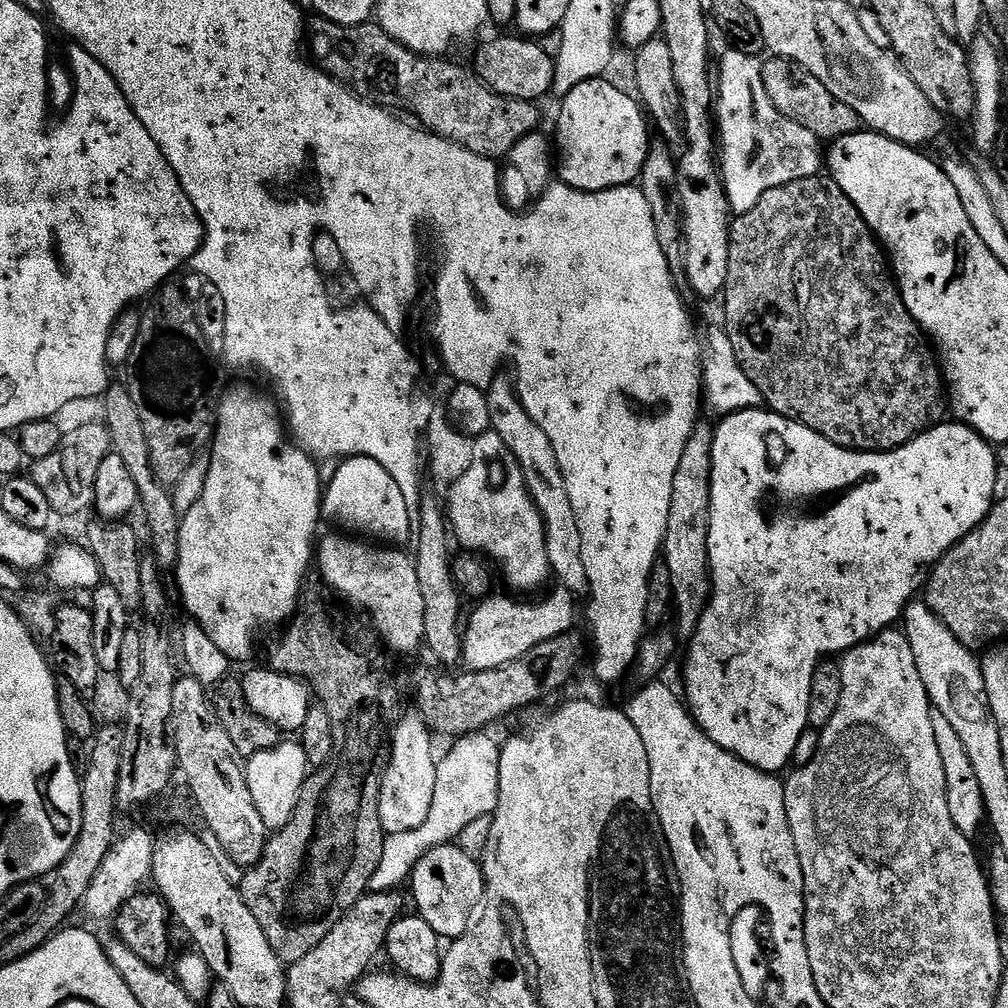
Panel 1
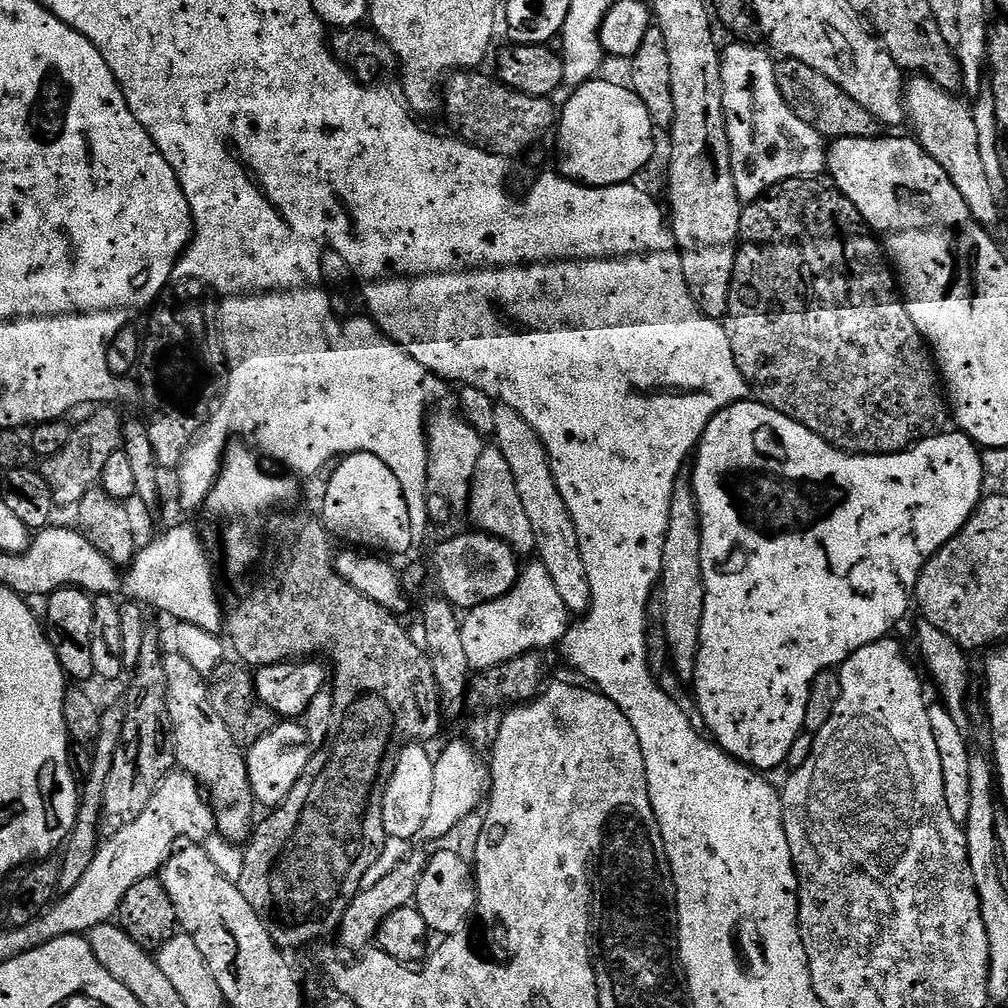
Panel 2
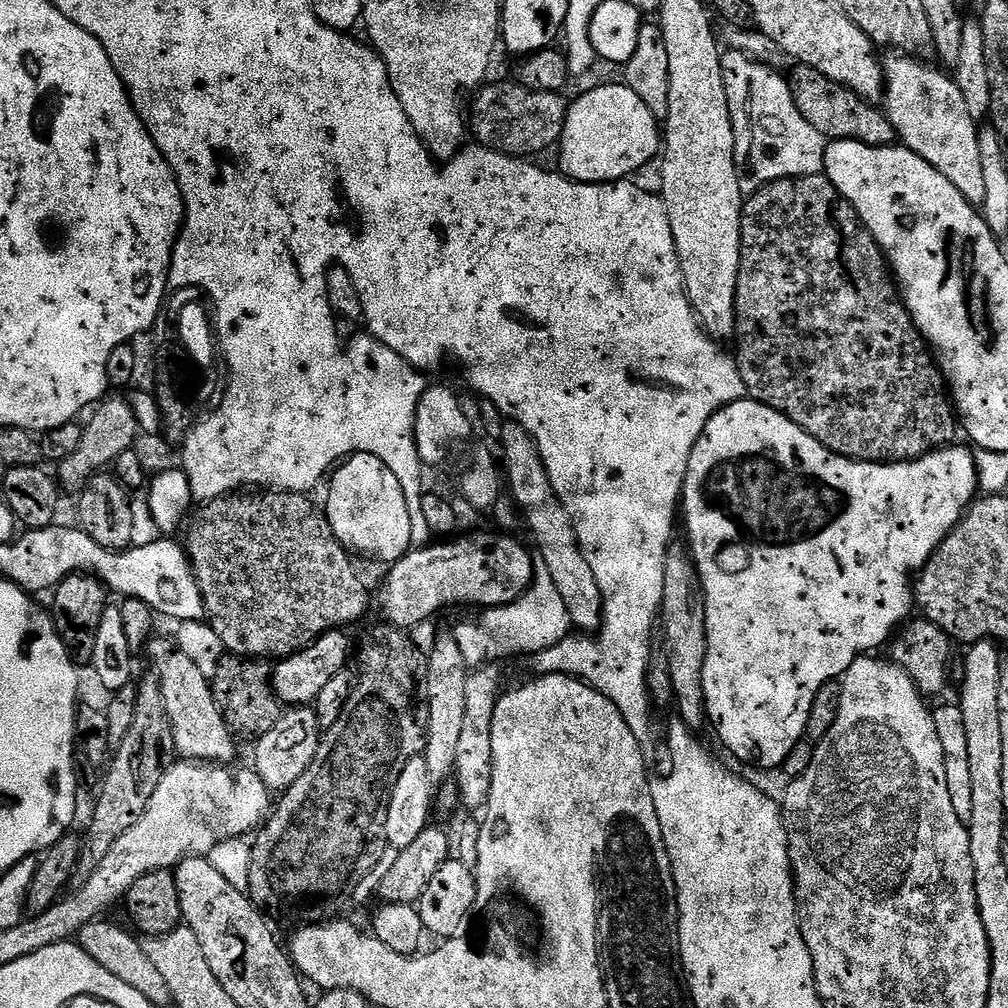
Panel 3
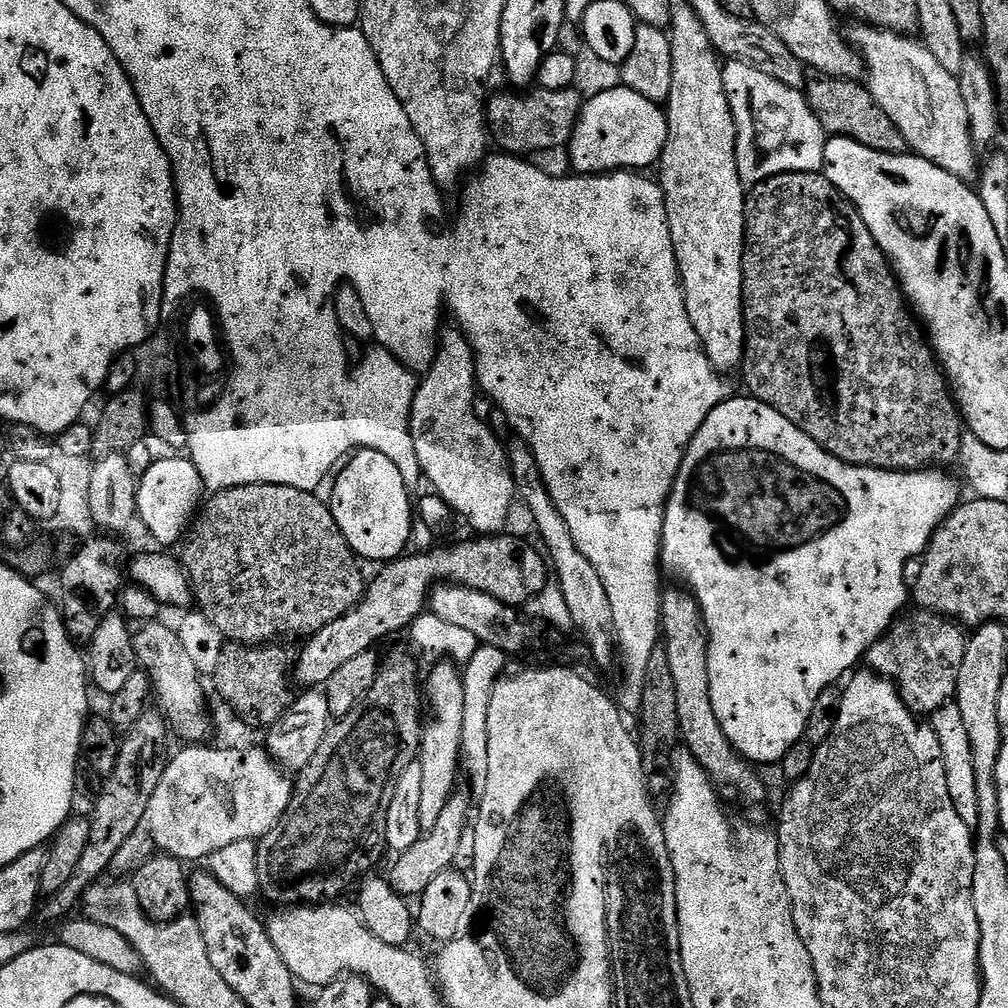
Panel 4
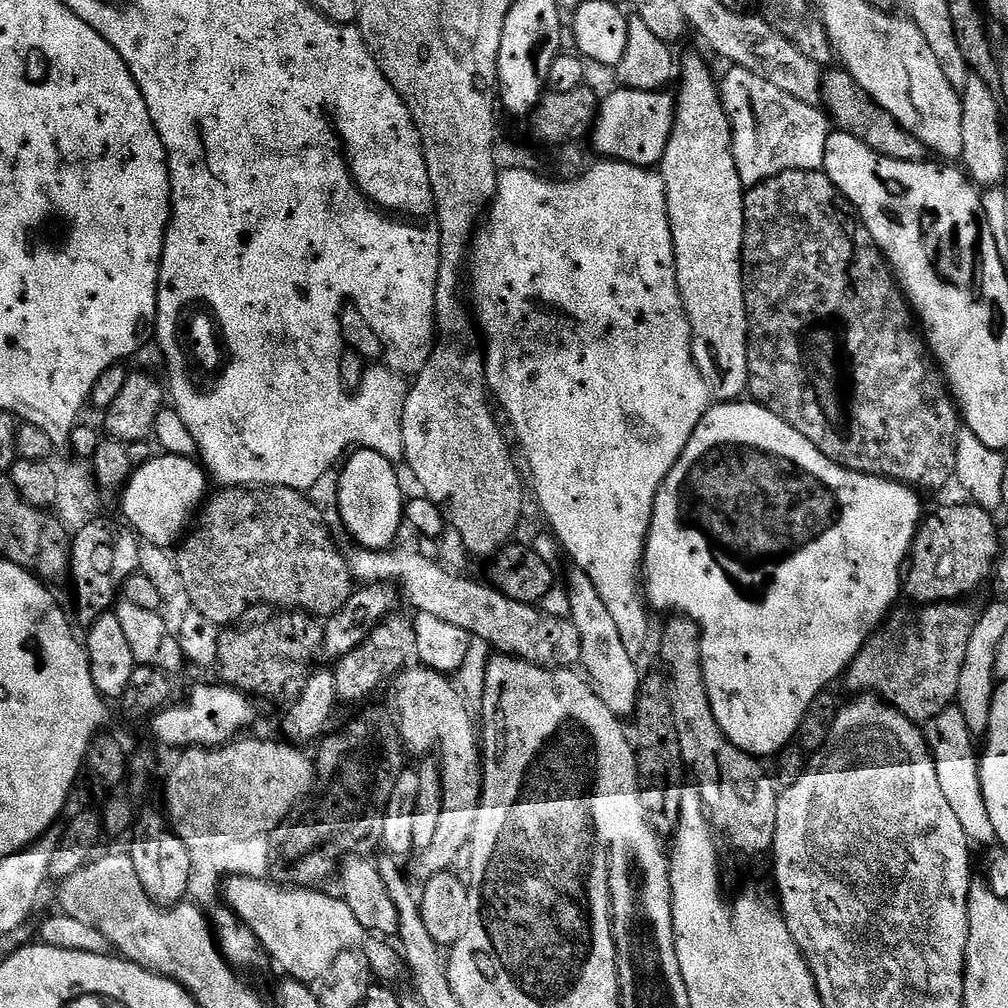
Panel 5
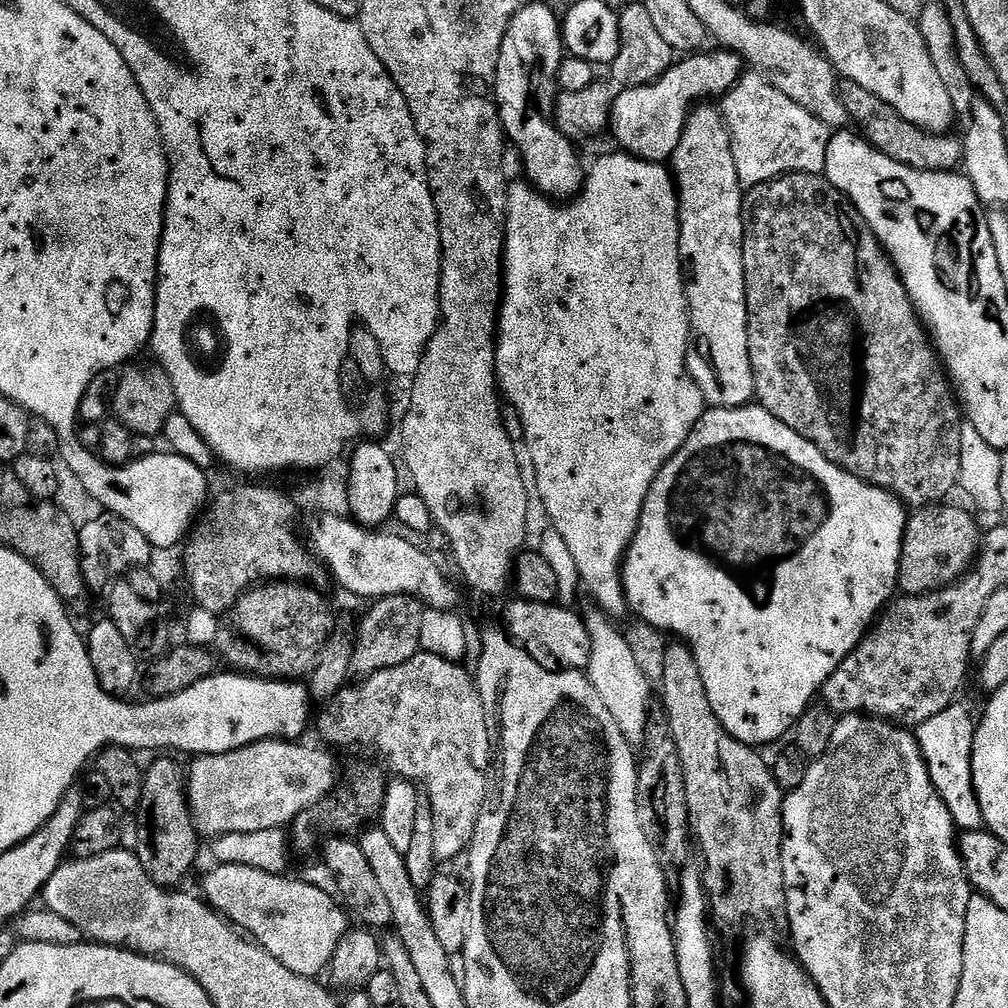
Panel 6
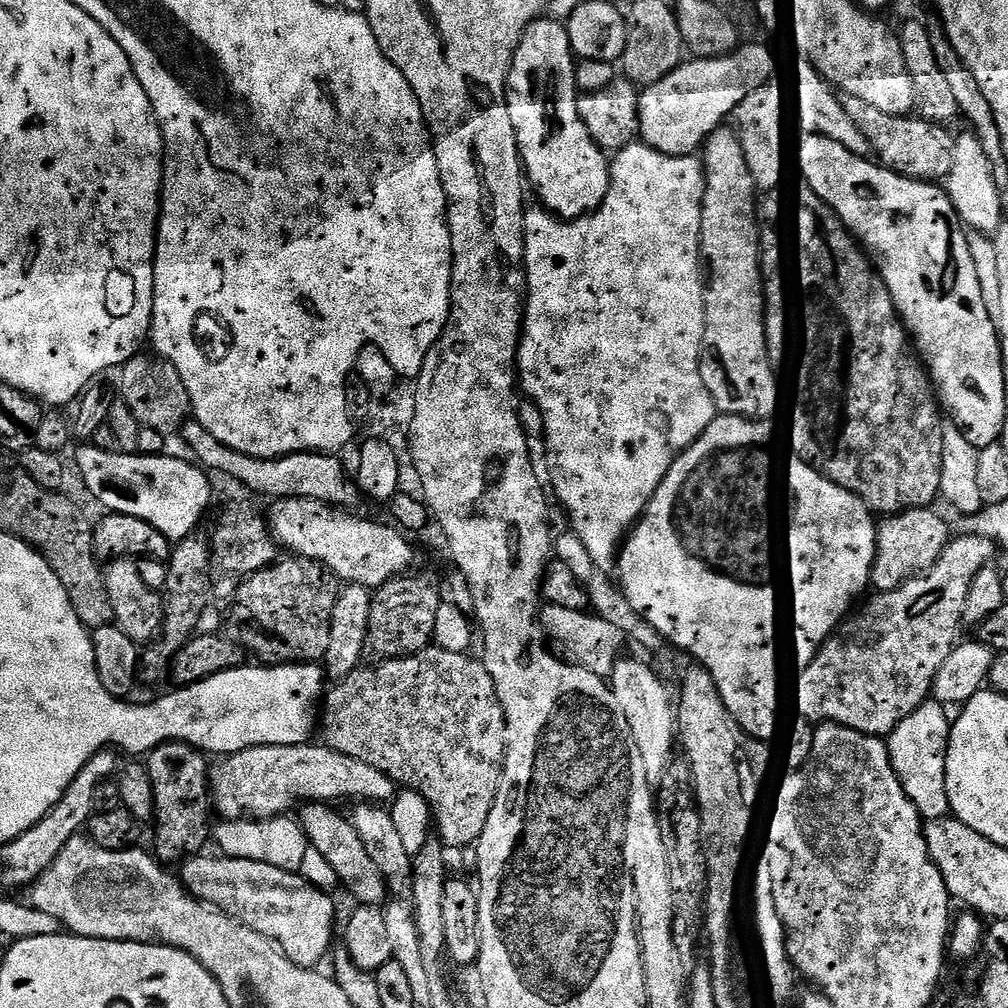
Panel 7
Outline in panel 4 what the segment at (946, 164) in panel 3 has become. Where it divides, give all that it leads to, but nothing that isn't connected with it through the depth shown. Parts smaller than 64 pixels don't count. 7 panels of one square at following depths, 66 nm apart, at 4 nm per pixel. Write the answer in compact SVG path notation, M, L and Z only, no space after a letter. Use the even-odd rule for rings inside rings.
M863 22L853 25L852 29L847 29L846 39L863 59L868 93L874 98L874 102L878 102L878 106L882 106L882 110L886 110L890 122L898 126L898 131L902 138L906 138L909 149L915 155L934 162L934 166L946 170L946 174L954 174L954 178L965 182L975 181L978 176L978 148L971 140L969 117L965 103L962 102L957 76L947 72L919 39L887 32L884 28L873 28Z

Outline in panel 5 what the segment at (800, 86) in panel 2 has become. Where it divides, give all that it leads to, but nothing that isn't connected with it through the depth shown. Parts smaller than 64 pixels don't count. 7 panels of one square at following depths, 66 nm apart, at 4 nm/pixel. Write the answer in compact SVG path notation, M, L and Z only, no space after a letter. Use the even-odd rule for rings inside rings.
M845 70L825 71L823 77L824 81L820 87L822 108L839 131L847 132L848 135L858 138L870 150L874 150L886 158L915 164L921 163L925 159L924 144L918 142L918 138L914 134L907 132L889 112L882 110L873 102L866 94L866 90L862 90L862 86L858 86L858 82L854 82L851 74Z

